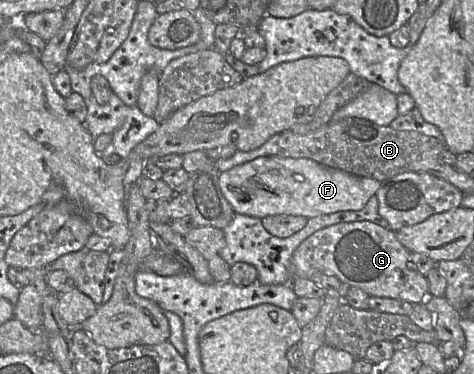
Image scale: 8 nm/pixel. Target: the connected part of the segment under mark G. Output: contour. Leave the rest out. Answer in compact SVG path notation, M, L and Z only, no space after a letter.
M354 221L334 224L322 228L306 238L292 256L294 277L308 279L319 271L327 276L334 276L351 287L357 287L370 296L404 300L420 304L429 295L429 285L425 276L417 271L416 266L408 261L409 251L397 239L394 231L383 228L371 221Z

